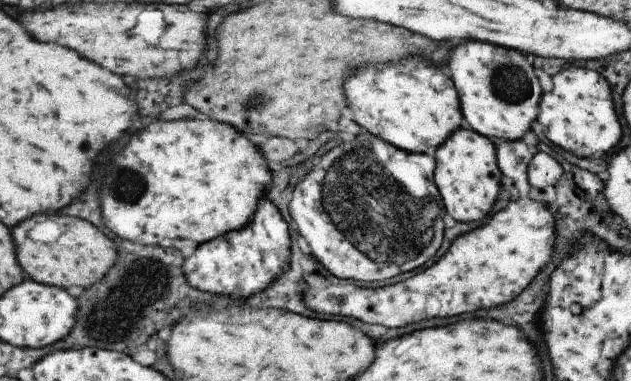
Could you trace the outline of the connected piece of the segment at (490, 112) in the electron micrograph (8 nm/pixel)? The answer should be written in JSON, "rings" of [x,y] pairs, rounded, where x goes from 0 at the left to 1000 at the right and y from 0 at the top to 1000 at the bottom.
{"rings":[[[734,108],[712,134],[708,171],[742,339],[791,370],[823,370],[842,339],[859,241],[840,155],[835,160],[829,139],[759,108]]]}

